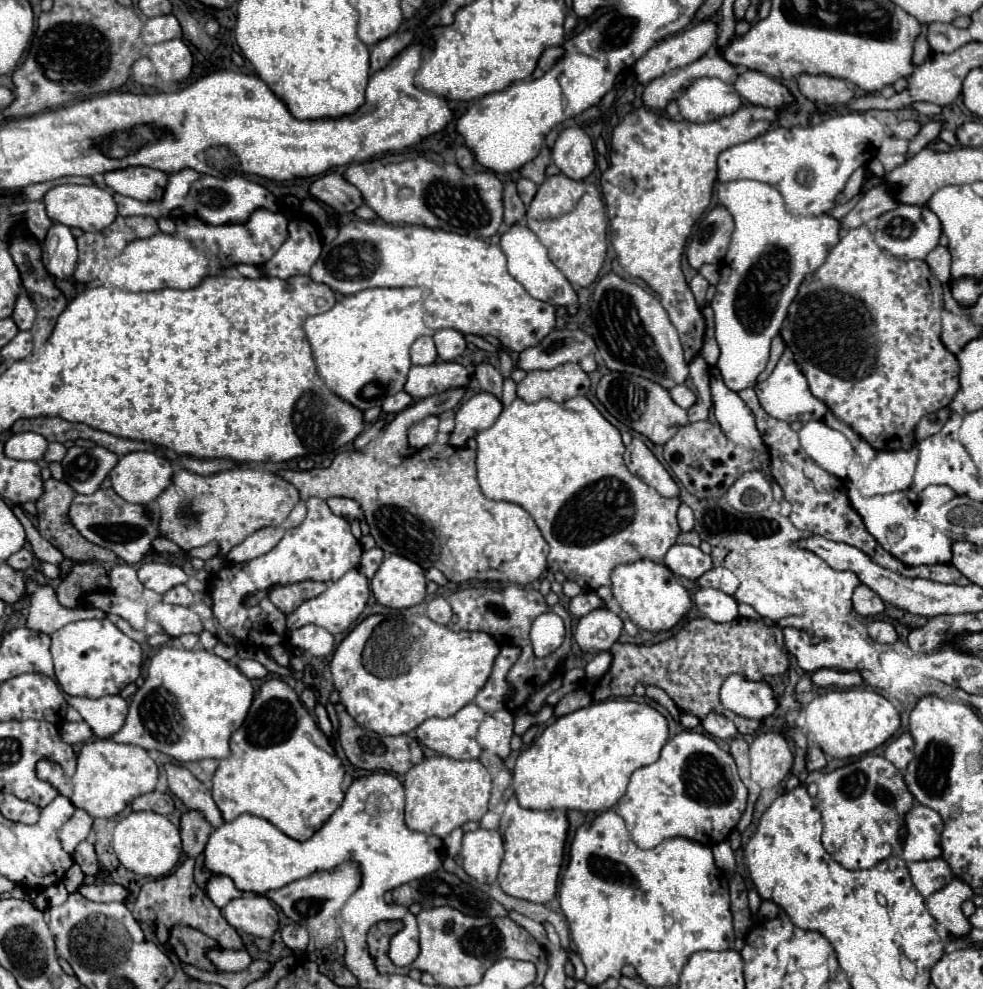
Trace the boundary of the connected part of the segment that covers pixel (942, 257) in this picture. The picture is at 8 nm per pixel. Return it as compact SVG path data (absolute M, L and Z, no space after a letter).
M935 247L927 257L925 263L931 267L931 271L937 275L941 283L949 283L951 279L951 255L947 247Z

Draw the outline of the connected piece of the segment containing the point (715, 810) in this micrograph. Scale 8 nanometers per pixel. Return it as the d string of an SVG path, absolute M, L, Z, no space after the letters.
M681 731L669 739L655 763L631 775L617 813L627 823L633 843L653 849L663 839L687 837L701 845L717 845L737 827L747 807L747 787L737 775L735 761L717 743L697 731Z

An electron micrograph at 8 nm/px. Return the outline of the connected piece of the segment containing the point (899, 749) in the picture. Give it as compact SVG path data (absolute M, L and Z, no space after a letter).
M901 733L897 739L889 743L885 749L885 757L899 769L905 771L909 761L913 759L913 737L909 733Z

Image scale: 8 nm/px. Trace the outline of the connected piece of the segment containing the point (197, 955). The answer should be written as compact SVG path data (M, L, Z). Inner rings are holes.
M173 927L171 931L171 949L183 963L191 963L205 971L217 971L217 967L207 959L205 953L211 949L221 949L215 939L203 935L201 931L195 931L191 927Z

